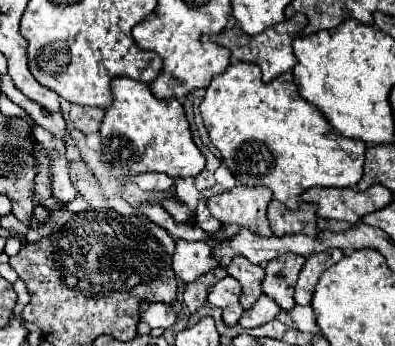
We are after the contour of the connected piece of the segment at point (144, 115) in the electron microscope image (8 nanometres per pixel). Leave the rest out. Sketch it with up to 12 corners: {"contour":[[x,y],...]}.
{"contour":[[112,81],[102,151],[132,173],[196,177],[206,157],[178,99]]}

